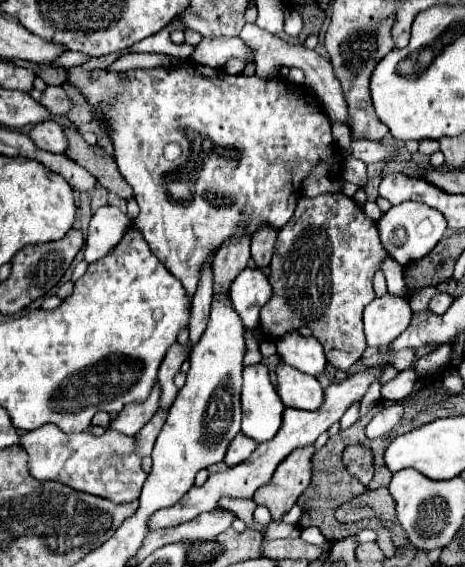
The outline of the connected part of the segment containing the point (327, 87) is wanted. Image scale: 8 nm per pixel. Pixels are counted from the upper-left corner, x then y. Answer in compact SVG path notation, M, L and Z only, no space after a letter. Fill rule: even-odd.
M246 24L240 32L240 38L244 40L244 44L254 52L252 54L252 60L256 64L256 74L260 78L270 78L274 76L280 66L294 66L294 68L300 68L306 76L304 84L310 88L310 92L318 98L318 102L324 106L324 112L328 114L328 118L332 122L340 122L340 124L348 124L350 126L350 114L348 114L348 104L346 104L346 98L342 94L342 86L340 86L340 80L334 76L332 72L332 64L322 58L316 50L308 50L304 44L300 42L288 42L284 38L278 38L276 34L270 34L262 28L258 28L256 24Z

